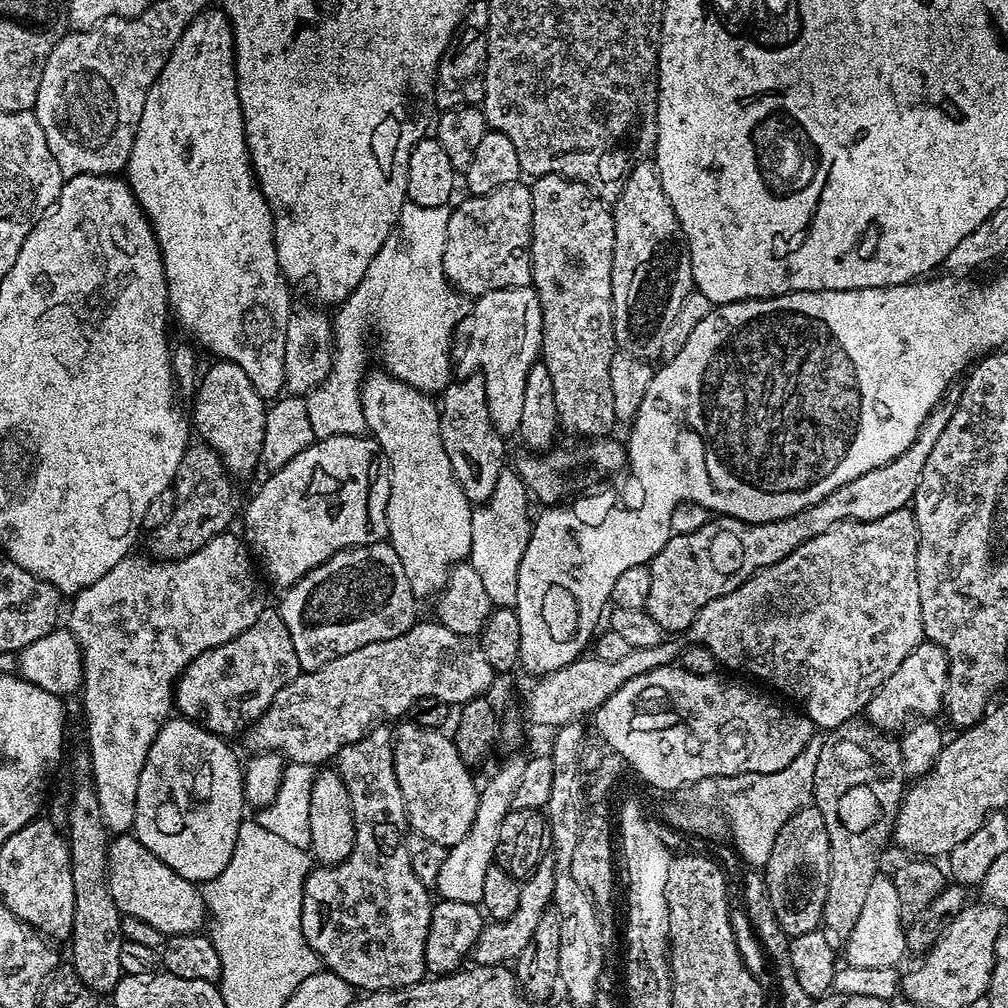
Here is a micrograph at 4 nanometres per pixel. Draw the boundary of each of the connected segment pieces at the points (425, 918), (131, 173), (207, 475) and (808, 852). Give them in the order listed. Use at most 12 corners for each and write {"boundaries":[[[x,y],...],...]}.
{"boundaries":[[[391,727],[334,767],[356,831],[304,883],[302,934],[365,993],[426,976]],[[223,11],[146,94],[126,179],[168,307],[260,396],[294,307]],[[189,443],[173,513],[147,551],[181,560],[229,531],[233,477],[209,444]],[[815,806],[778,830],[763,865],[789,938],[817,931],[830,838]]]}

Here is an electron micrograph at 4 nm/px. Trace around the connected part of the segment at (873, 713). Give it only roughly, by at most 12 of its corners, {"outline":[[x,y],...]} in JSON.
{"outline":[[925,640],[873,693],[869,723],[901,731],[943,709],[948,656]]}

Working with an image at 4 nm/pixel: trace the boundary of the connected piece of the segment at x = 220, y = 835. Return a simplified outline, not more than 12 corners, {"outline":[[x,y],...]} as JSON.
{"outline":[[190,720],[158,730],[136,839],[193,882],[226,870],[244,768]]}

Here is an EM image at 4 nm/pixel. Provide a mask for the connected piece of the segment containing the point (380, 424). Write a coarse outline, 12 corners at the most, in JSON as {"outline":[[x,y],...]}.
{"outline":[[377,370],[367,431],[386,461],[388,535],[432,598],[472,555],[474,505],[429,393]]}

